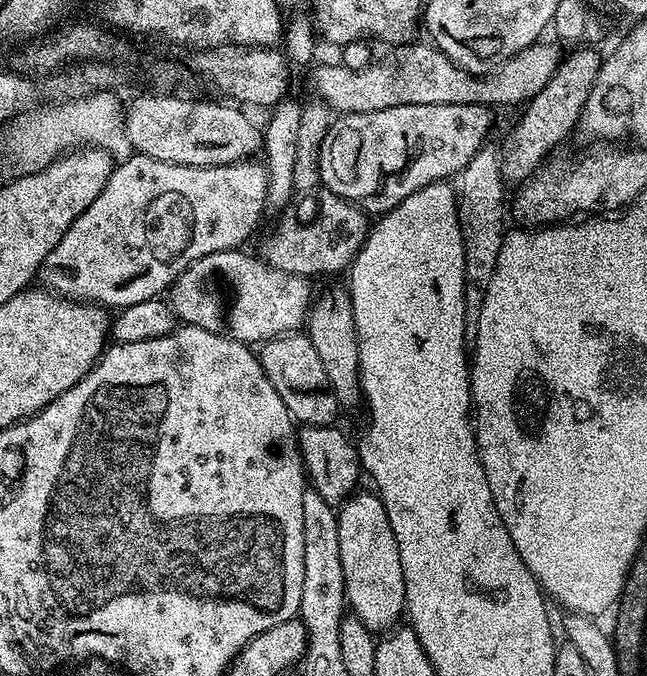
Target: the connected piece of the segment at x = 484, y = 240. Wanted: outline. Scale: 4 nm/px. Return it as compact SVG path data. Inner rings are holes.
M492 144L484 145L463 169L458 182L457 208L459 210L460 229L463 234L463 260L466 262L466 270L464 271L464 301L466 302L464 340L470 346L475 345L477 340L478 318L481 317L482 302L485 301L486 290L489 289L490 280L493 278L498 252L505 237L504 212L506 216L506 196L504 200L504 191L506 191L506 185L501 176L499 149Z

